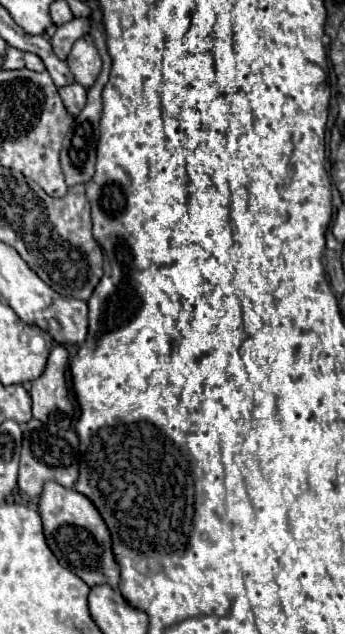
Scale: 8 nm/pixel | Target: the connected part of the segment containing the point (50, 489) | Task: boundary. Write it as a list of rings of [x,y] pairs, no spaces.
[[[47,482],[39,500],[39,514],[43,518],[47,546],[57,556],[61,566],[75,572],[91,588],[101,584],[109,584],[113,588],[119,586],[121,574],[113,556],[109,528],[105,528],[105,520],[101,520],[101,514],[87,496],[81,496],[77,490],[65,488],[57,482]]]

